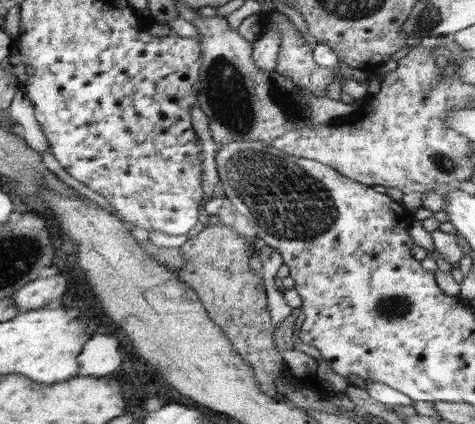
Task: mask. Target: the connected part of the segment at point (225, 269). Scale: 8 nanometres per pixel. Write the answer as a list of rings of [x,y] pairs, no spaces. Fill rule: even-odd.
[[[231,225],[201,226],[179,248],[186,263],[178,271],[178,277],[199,295],[208,316],[231,341],[231,348],[253,368],[257,386],[263,393],[278,398],[275,382],[281,378],[284,360],[277,351],[264,280],[251,268],[257,246],[258,242],[240,235]]]

